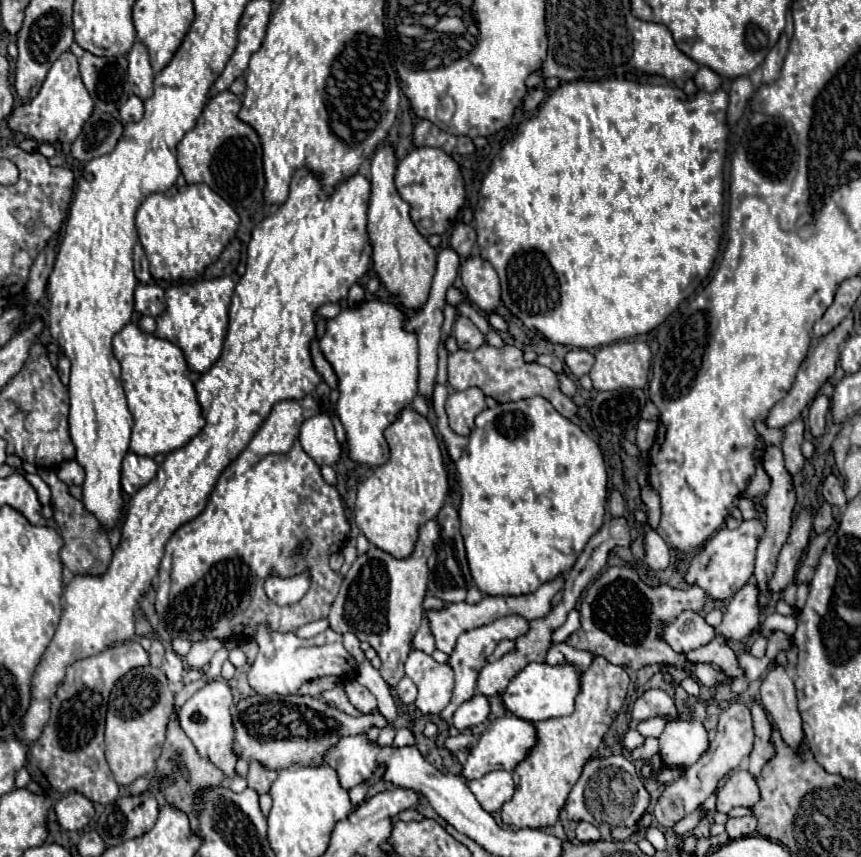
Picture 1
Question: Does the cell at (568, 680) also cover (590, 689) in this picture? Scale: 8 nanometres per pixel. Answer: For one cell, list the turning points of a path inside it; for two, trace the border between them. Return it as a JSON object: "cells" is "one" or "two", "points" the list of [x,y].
{"cells":"two","points":[[535,724],[547,719],[566,717],[573,713],[575,699],[580,691],[580,674],[582,672]]}

